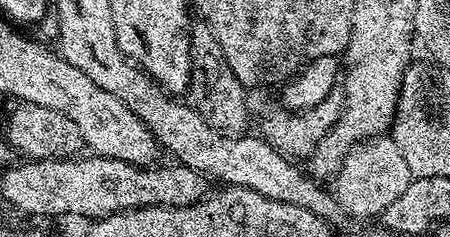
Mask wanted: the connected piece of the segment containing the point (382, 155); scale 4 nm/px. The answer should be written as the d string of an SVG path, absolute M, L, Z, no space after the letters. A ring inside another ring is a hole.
M374 137L358 146L350 154L344 168L345 203L357 215L381 217L396 198L412 185L415 167L405 151L390 137Z

